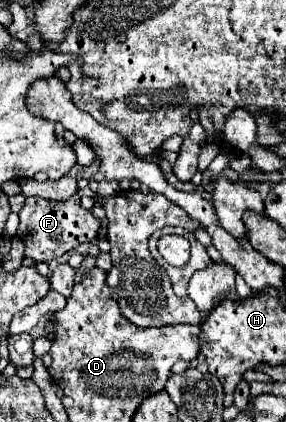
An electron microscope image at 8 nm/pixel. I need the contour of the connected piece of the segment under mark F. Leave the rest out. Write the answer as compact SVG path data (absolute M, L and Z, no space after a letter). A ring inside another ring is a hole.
M73 195L61 202L50 201L41 197L27 197L25 205L19 213L21 223L17 237L25 241L25 255L35 261L51 261L59 259L69 249L89 243L97 237L99 231L99 219L91 215L91 211L85 211L79 203L79 195Z

